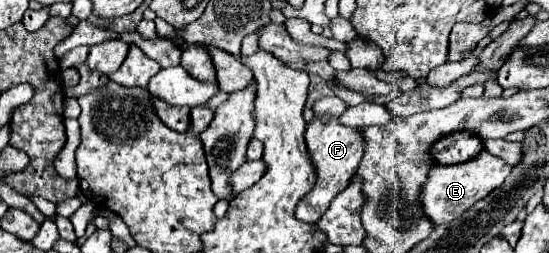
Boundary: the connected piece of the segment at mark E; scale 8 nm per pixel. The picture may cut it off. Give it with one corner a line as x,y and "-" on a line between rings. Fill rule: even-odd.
482,151
478,157
458,163
458,165
436,165
428,173
428,181
422,187
420,201
424,205
424,213
432,219
436,225
450,223
458,219
462,213
466,213
476,201
488,197
494,189
498,189
506,177
510,175
512,167
500,161
500,157
492,157
490,153

